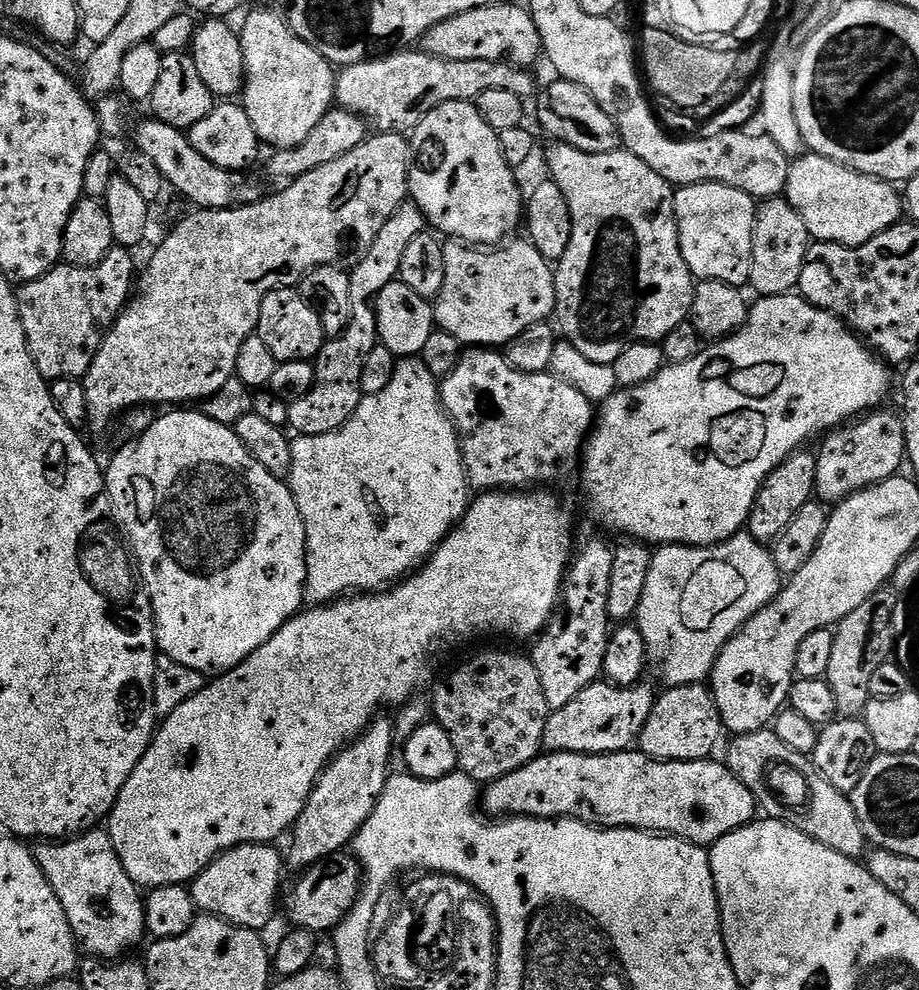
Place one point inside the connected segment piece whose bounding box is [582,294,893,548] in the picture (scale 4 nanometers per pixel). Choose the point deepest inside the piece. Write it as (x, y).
(679, 460)

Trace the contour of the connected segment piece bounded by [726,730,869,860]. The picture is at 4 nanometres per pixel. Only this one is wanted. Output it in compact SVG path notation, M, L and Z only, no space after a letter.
M774 730L745 732L731 737L732 745L728 748L726 763L728 769L748 787L754 794L759 811L769 820L780 820L783 824L802 830L810 838L822 842L822 846L830 846L830 850L838 850L838 854L846 854L851 860L860 860L869 847L868 839L864 836L862 822L858 822L858 814L854 810L849 793L834 790L830 782L822 778L816 771L809 757L798 754L798 750L790 750L782 738Z

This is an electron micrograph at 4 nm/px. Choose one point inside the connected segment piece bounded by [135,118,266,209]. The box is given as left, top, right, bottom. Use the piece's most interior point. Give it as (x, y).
(190, 174)

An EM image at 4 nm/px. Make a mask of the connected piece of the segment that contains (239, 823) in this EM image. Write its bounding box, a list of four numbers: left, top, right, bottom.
[106,490,574,890]

